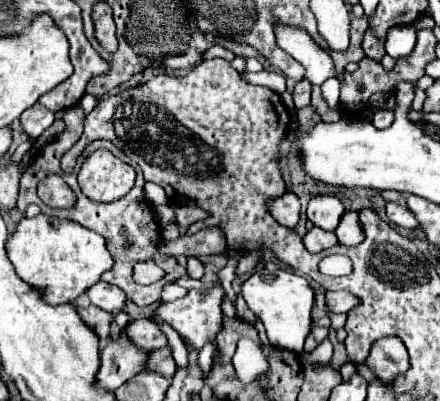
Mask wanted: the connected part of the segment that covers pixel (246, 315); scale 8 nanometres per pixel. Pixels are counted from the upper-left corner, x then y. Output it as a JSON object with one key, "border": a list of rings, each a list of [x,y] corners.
{"border":[[[238,294],[236,301],[234,303],[236,309],[237,309],[237,317],[240,319],[243,319],[243,321],[254,325],[256,322],[256,316],[251,312],[251,310],[248,308],[245,300],[243,299],[242,295]]]}

